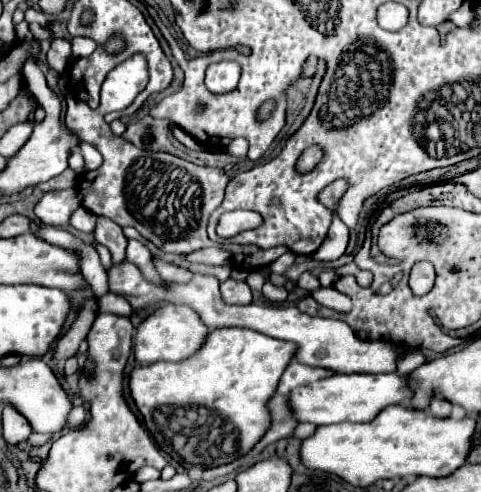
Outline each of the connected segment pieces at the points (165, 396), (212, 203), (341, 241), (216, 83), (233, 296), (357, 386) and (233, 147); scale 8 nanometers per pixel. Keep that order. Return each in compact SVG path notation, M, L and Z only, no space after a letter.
M217 328L207 334L203 346L193 356L181 362L135 366L129 374L129 392L143 414L145 428L165 454L169 454L185 470L213 468L245 456L245 452L249 452L269 428L267 400L275 392L293 352L293 342L275 340L247 328Z
M67 98L65 126L69 130L73 130L83 142L89 142L91 146L95 146L103 156L103 164L97 170L83 172L77 176L75 186L79 190L79 194L83 196L81 198L83 208L87 208L89 212L93 212L97 216L111 218L113 222L117 222L123 228L133 226L143 238L151 240L163 252L189 254L189 252L195 252L195 250L209 246L205 226L207 226L211 212L215 208L219 208L223 194L225 194L225 186L229 182L229 178L225 176L223 170L209 168L209 166L197 166L197 164L191 164L183 158L165 154L165 152L141 150L141 148L133 146L131 142L123 140L121 136L113 136L113 132L109 130L109 124L103 120L101 112L99 110L93 112L85 102L75 100L75 98Z
M335 216L333 224L329 228L328 235L312 257L318 261L331 262L343 256L345 248L349 242L349 230L345 228L345 224Z
M235 62L211 64L205 76L205 84L211 92L227 92L237 86L239 74L241 74L241 68Z
M229 278L221 284L221 296L223 296L225 304L245 306L251 302L251 290L249 290L247 282L237 282L233 278Z
M333 374L329 378L321 378L309 386L299 386L289 392L289 408L291 416L297 422L311 422L311 424L339 424L339 422L369 422L373 420L385 406L389 404L403 404L409 400L411 390L407 388L407 380L399 374Z
M237 138L237 140L233 140L227 148L225 148L225 152L227 154L231 154L231 156L239 156L239 158L243 158L245 154L247 154L247 142L243 140L243 138Z

